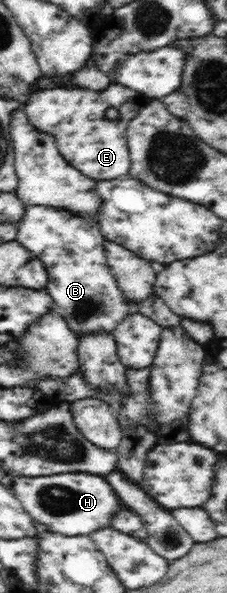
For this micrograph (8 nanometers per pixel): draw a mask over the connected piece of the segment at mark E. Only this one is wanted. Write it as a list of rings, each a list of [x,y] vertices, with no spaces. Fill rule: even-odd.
[[[108,85],[104,90],[55,87],[31,93],[20,109],[38,131],[56,138],[60,154],[71,167],[95,181],[109,181],[129,174],[128,123],[137,117],[143,103],[146,101],[141,93],[125,89],[123,85]],[[109,107],[119,110],[119,121],[105,119]]]

